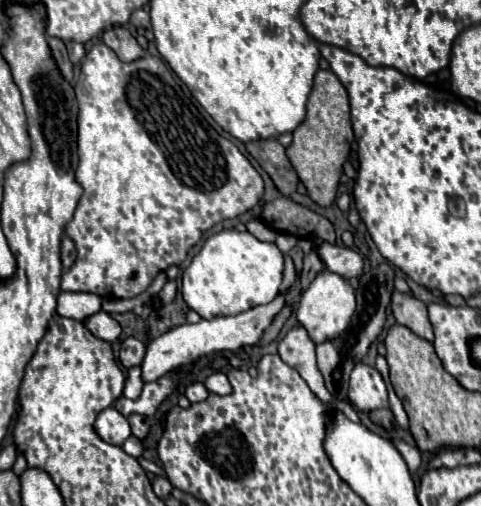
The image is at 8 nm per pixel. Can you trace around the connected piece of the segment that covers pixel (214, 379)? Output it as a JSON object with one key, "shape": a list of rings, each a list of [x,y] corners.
{"shape":[[[222,371],[208,375],[206,381],[204,381],[204,385],[206,385],[206,389],[210,393],[216,393],[216,395],[230,395],[232,393],[232,385],[230,385],[228,377]]]}

